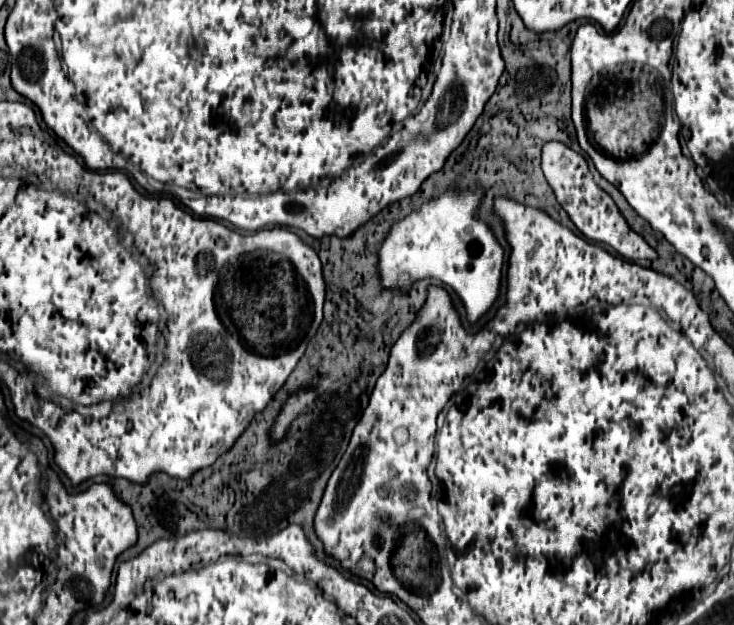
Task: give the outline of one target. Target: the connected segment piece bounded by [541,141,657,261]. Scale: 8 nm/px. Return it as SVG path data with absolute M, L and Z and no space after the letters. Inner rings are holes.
M547 141L543 145L543 151L541 151L541 169L545 173L547 183L555 191L559 205L567 211L569 219L575 223L575 227L587 239L605 243L605 245L613 247L619 255L623 255L625 259L631 259L631 261L639 261L639 259L653 261L653 259L657 259L655 249L649 247L649 243L629 227L629 223L625 221L625 217L617 209L615 201L595 183L595 179L589 171L589 163L583 155L575 153L565 143Z

